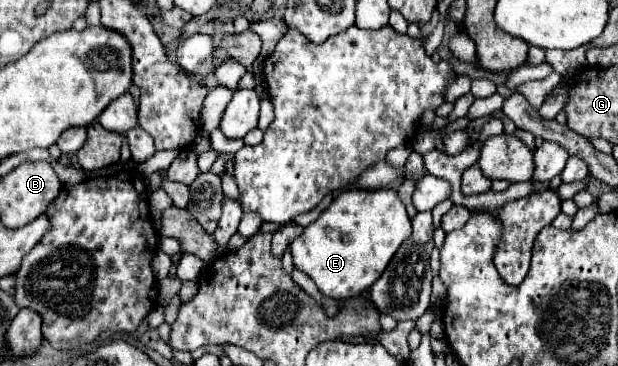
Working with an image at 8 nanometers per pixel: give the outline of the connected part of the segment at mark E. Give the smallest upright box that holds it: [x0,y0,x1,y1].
[291,189,411,299]

